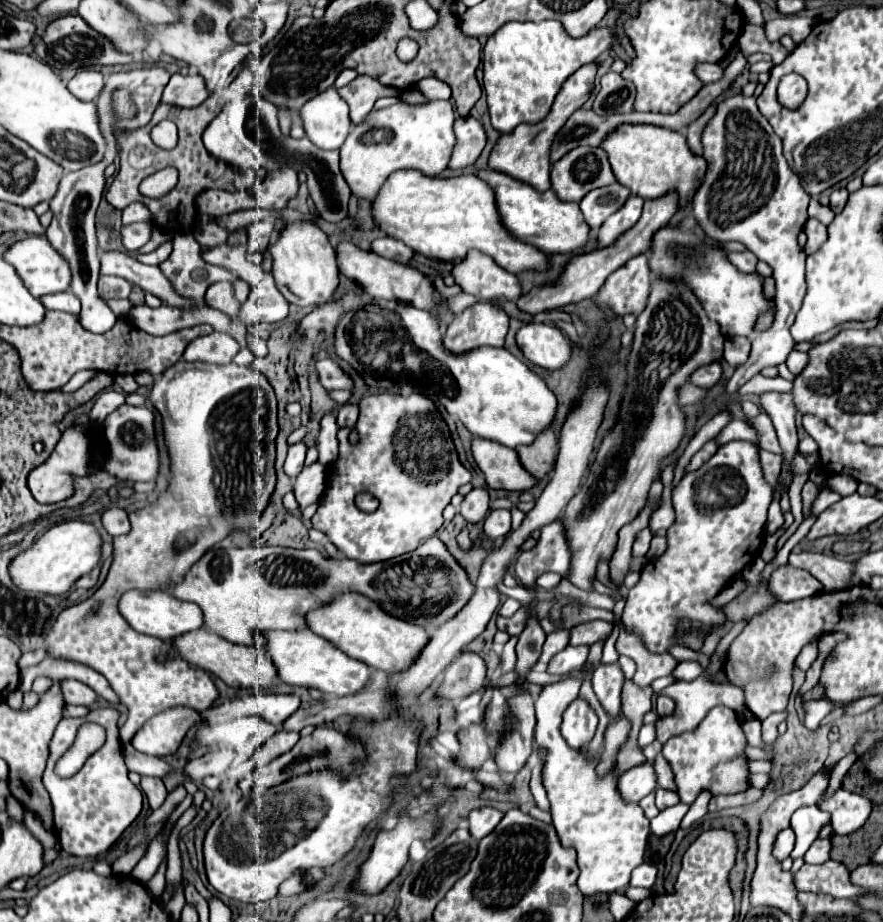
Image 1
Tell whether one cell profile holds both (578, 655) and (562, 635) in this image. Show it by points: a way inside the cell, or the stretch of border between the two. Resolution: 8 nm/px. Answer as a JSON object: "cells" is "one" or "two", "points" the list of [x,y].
{"cells":"two","points":[[547,666],[549,666],[550,661],[560,651],[563,651],[569,644]]}

